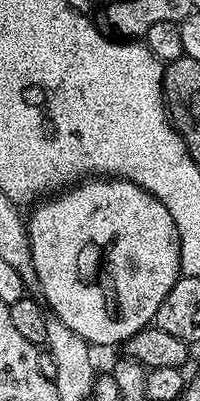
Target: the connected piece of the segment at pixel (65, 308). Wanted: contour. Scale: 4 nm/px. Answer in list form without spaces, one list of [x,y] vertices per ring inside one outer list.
[[[118,178],[84,179],[66,190],[44,199],[39,206],[40,208],[26,221],[27,236],[31,240],[31,257],[33,258],[37,288],[43,291],[42,299],[45,301],[46,307],[53,313],[54,319],[65,322],[65,326],[69,326],[69,330],[73,330],[73,334],[81,334],[81,338],[85,338],[92,346],[98,346],[98,344],[122,345],[130,336],[137,334],[142,328],[148,327],[154,321],[157,306],[161,306],[161,302],[165,302],[165,294],[169,294],[169,290],[173,290],[173,286],[179,281],[181,275],[181,245],[177,226],[173,222],[173,214],[169,214],[169,210],[165,210],[165,206],[161,202],[157,202],[157,198],[153,198],[153,194],[141,190],[141,186]]]

